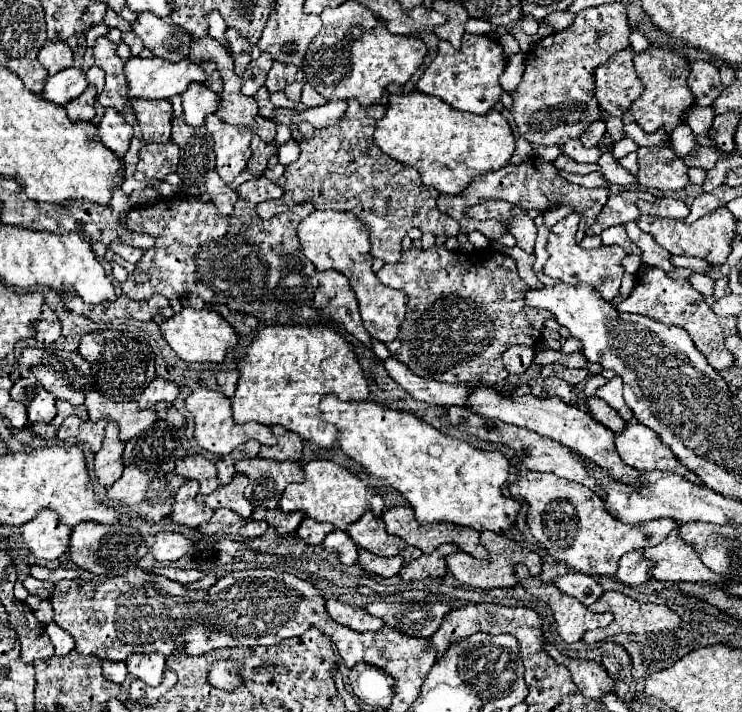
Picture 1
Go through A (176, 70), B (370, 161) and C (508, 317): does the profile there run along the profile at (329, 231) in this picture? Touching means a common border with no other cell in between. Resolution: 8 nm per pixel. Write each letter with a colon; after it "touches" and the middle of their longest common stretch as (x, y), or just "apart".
A: apart
B: touches (358, 219)
C: touches (398, 289)

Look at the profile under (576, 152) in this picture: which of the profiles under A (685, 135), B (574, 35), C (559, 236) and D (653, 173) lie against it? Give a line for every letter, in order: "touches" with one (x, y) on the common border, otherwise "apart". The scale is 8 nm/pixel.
A: apart
B: touches (568, 140)
C: apart
D: apart

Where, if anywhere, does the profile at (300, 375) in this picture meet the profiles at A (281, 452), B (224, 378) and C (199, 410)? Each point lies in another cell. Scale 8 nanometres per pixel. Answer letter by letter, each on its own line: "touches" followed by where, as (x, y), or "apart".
A: touches (289, 430)
B: touches (236, 383)
C: touches (244, 422)

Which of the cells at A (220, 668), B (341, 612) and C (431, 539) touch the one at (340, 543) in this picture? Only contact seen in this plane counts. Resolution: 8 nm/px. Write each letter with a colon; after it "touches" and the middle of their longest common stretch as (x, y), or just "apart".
A: apart
B: apart
C: apart

